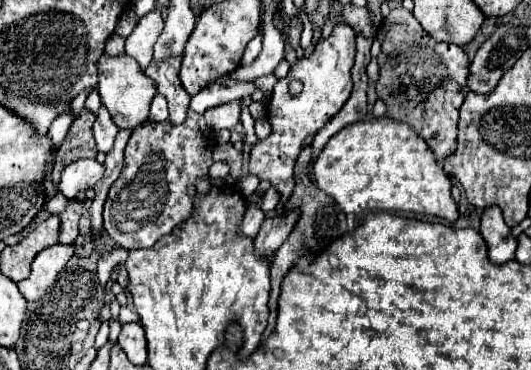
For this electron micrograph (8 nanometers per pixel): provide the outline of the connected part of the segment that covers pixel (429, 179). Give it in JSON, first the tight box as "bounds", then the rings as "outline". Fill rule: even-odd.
{"bounds":[312,116,460,222],"outline":[[[386,116],[342,128],[318,154],[312,172],[316,186],[332,196],[344,214],[360,216],[366,212],[392,211],[416,213],[427,221],[437,217],[450,222],[460,214],[450,192],[450,180],[436,164],[428,144],[406,124]]]}

